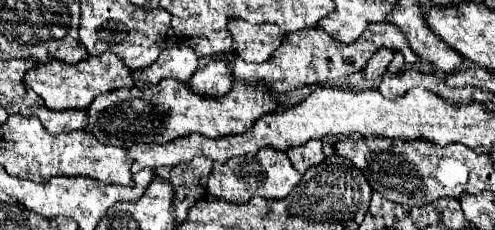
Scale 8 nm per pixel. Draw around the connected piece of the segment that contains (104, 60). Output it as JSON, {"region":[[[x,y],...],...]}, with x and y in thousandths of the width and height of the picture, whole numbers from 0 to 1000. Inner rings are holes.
{"region":[[[216,222],[208,239],[176,248],[152,283],[127,274],[119,257],[103,257],[99,274],[83,274],[83,283],[71,283],[67,300],[59,300],[46,335],[46,361],[51,361],[51,378],[67,387],[87,430],[95,474],[107,474],[107,483],[172,474],[176,457],[188,448],[192,422],[200,422],[208,404],[220,404],[220,396],[232,396],[244,378],[269,378],[265,309],[224,222]]]}

